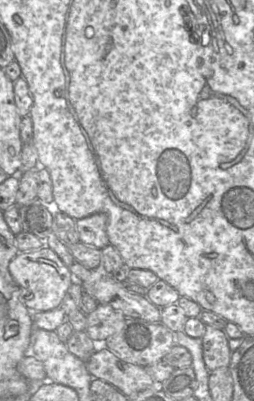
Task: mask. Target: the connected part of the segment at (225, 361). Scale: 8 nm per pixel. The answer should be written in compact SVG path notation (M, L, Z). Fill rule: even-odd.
M205 325L205 334L202 337L203 359L210 372L229 366L232 352L228 340L224 330Z

